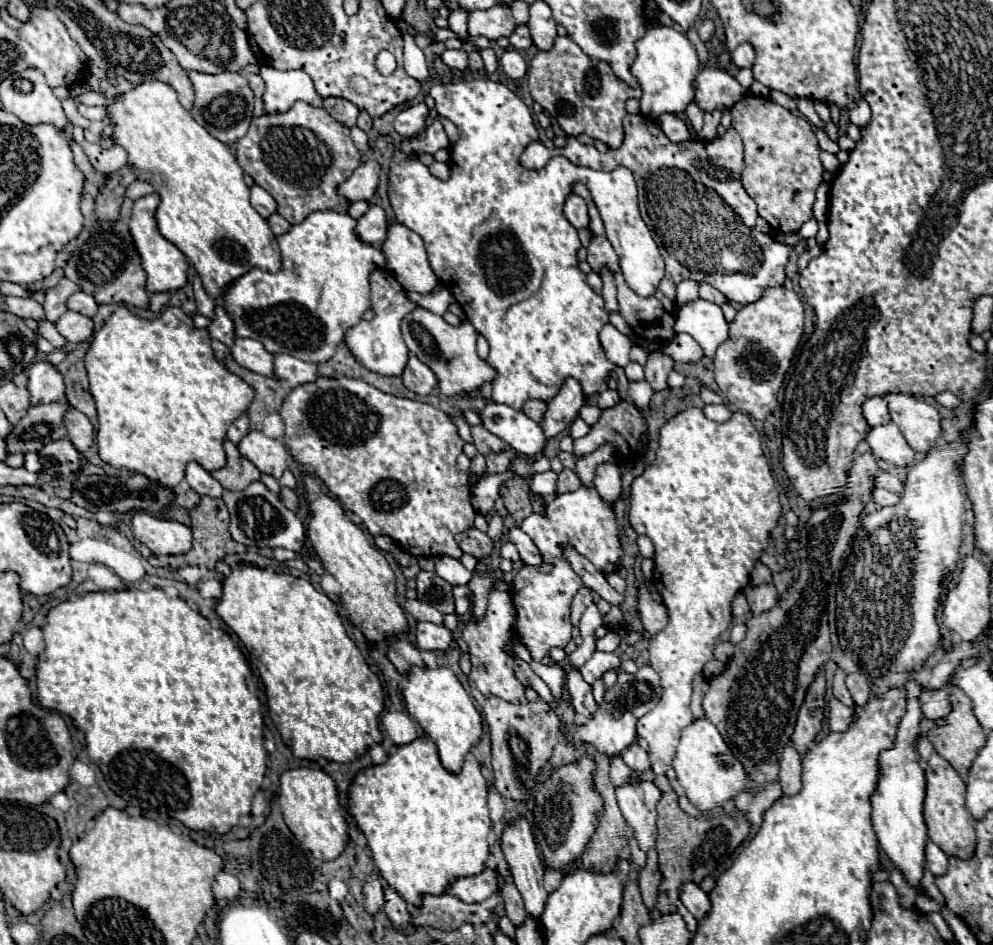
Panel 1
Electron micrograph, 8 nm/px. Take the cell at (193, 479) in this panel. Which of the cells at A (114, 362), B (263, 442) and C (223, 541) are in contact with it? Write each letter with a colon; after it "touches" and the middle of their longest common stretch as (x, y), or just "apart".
A: touches (199, 464)
B: apart
C: touches (211, 496)

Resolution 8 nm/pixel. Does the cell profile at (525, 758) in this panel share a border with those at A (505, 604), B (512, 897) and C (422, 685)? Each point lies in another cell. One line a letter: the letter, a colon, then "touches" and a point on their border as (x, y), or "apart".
A: touches (507, 700)
B: apart
C: touches (481, 714)

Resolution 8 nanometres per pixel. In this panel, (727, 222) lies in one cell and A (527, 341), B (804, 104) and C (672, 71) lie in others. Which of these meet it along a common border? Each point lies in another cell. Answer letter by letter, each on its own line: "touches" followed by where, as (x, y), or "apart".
A: touches (577, 164)
B: apart
C: touches (647, 116)

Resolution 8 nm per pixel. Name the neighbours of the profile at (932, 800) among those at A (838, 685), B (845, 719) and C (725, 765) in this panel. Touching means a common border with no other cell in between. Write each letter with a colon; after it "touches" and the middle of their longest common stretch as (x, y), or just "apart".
A: apart
B: apart
C: apart

